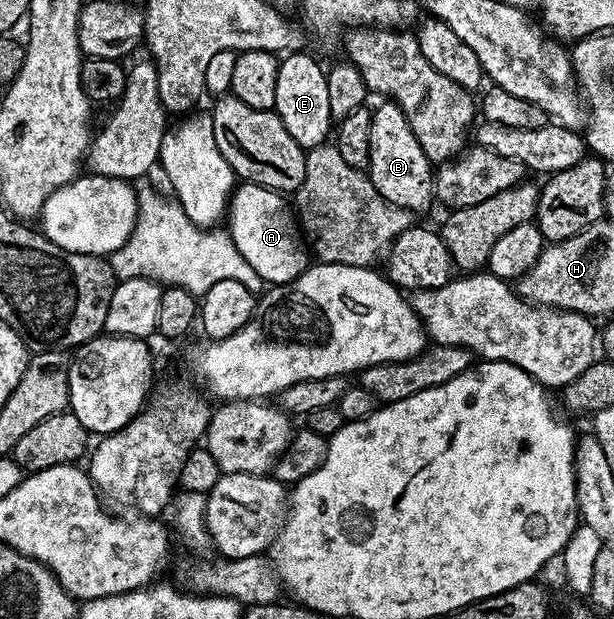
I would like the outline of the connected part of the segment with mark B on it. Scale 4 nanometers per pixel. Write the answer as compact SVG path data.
M381 102L371 112L371 154L367 175L369 181L391 202L409 213L421 212L429 203L434 203L433 178L434 165L423 154L423 146L419 146L419 138L411 130L403 110L395 102Z

